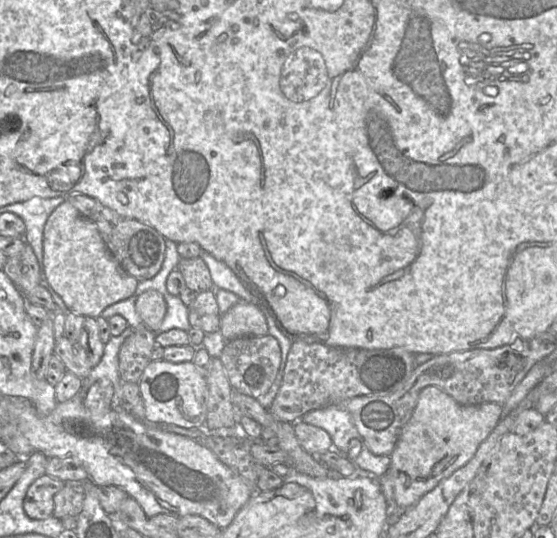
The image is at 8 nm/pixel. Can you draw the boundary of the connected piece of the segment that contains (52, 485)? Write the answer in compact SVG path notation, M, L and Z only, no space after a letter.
M46 474L36 479L28 488L23 509L31 519L42 520L53 515L54 496L65 482Z

